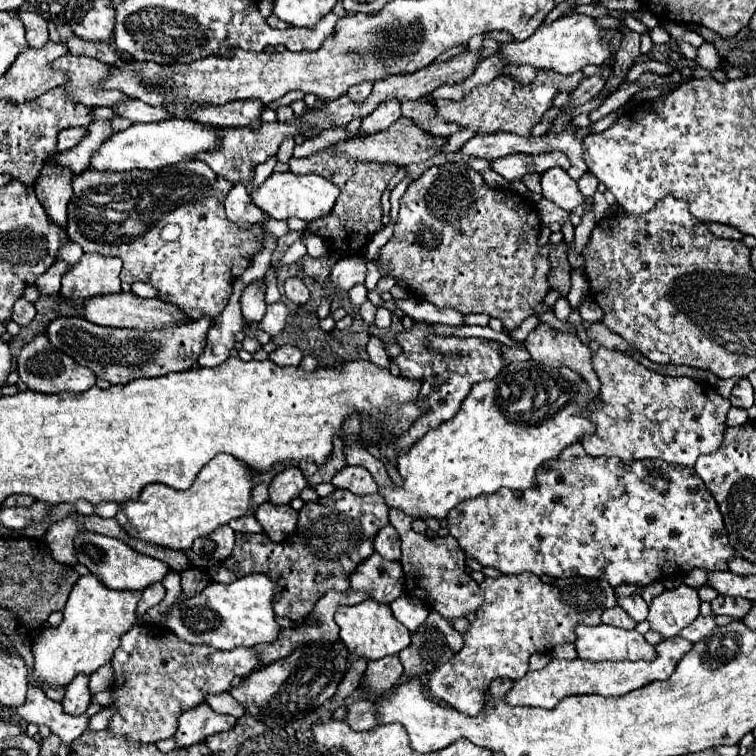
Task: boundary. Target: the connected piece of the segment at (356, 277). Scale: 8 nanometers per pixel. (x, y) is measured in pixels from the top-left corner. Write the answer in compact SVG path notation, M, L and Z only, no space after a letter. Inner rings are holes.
M362 255L344 257L334 263L330 273L330 283L334 293L348 293L356 283L364 283L366 261Z

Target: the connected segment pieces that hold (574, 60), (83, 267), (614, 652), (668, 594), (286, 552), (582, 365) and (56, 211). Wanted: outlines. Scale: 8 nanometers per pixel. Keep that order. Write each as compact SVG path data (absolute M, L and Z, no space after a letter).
M578 13L564 15L552 21L550 25L540 25L536 33L526 41L512 41L506 45L500 45L500 53L508 57L504 73L518 79L520 83L530 83L538 69L550 69L562 75L572 75L574 71L580 71L584 65L602 65L612 53L620 49L620 43L624 37L624 33L616 29L616 31L608 31L612 41L604 41L602 39L604 33L606 29L598 27L596 19L588 15L578 15Z
M84 253L82 259L72 265L62 277L62 297L88 299L92 295L118 293L120 291L122 261L100 253Z
M604 623L598 627L578 625L574 645L578 657L586 661L652 661L656 657L654 647L636 629L624 631Z
M680 585L676 589L666 589L652 599L646 621L652 631L658 631L664 639L672 639L678 637L680 631L698 617L698 613L700 599L696 589Z
M336 489L332 495L322 497L316 503L306 503L300 509L300 521L298 521L298 529L296 533L282 545L272 543L268 536L264 533L236 533L236 547L230 555L230 559L226 559L226 563L222 565L214 565L208 569L208 577L212 581L220 581L220 583L230 583L234 579L252 575L252 573L262 573L266 575L272 583L276 583L278 587L278 597L274 599L274 613L278 617L288 617L292 621L304 621L304 617L308 617L308 613L312 611L312 607L316 605L316 601L326 595L330 589L334 591L346 591L346 577L354 573L354 569L366 561L372 553L374 553L374 537L378 535L378 531L382 527L386 527L390 523L388 519L390 507L386 505L386 501L374 493L374 495L354 495L346 489Z
M540 323L524 341L524 347L532 359L540 365L568 367L576 371L590 387L588 399L594 399L600 391L600 381L592 371L590 349L574 333L558 333L550 325Z
M50 159L34 185L40 205L48 213L50 221L60 229L66 227L66 207L72 197L72 175L74 173L68 169L54 169Z

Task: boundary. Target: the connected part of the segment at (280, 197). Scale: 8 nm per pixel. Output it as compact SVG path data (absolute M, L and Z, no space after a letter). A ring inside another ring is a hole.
M286 171L286 173L272 173L256 191L252 191L250 197L272 219L298 217L304 221L314 221L326 217L330 209L334 209L338 195L340 195L338 187L320 175L296 175L292 171Z

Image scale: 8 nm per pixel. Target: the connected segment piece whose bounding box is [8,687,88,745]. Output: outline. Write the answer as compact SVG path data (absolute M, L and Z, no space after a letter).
M36 687L28 689L28 697L26 697L24 705L18 705L8 711L12 711L14 715L18 715L20 719L24 719L28 723L38 723L38 725L50 727L50 731L54 735L58 735L64 745L70 745L74 739L78 739L86 731L86 725L88 725L86 715L78 715L78 717L66 715L58 701L48 699L44 695L44 691L36 689Z

